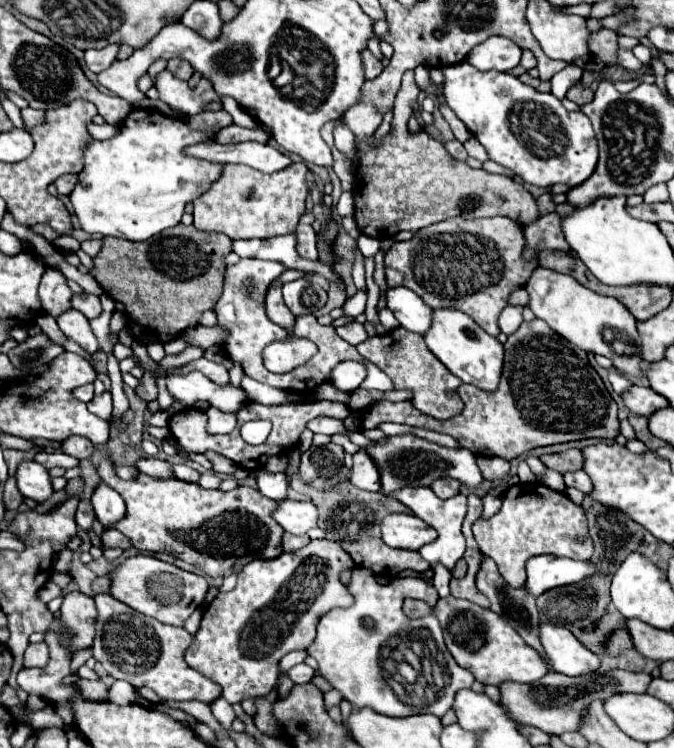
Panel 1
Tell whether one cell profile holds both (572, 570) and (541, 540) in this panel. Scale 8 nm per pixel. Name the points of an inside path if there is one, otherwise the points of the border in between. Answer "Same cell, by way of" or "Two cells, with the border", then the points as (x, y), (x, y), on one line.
Two cells, with the border (525, 585), (527, 580), (525, 565), (531, 557), (539, 555), (554, 555), (557, 557), (564, 557), (572, 560), (587, 561)

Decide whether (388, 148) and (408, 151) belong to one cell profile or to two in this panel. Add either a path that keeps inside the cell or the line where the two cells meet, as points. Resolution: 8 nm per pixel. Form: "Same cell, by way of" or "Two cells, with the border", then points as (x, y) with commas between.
Same cell, by way of (398, 154)

